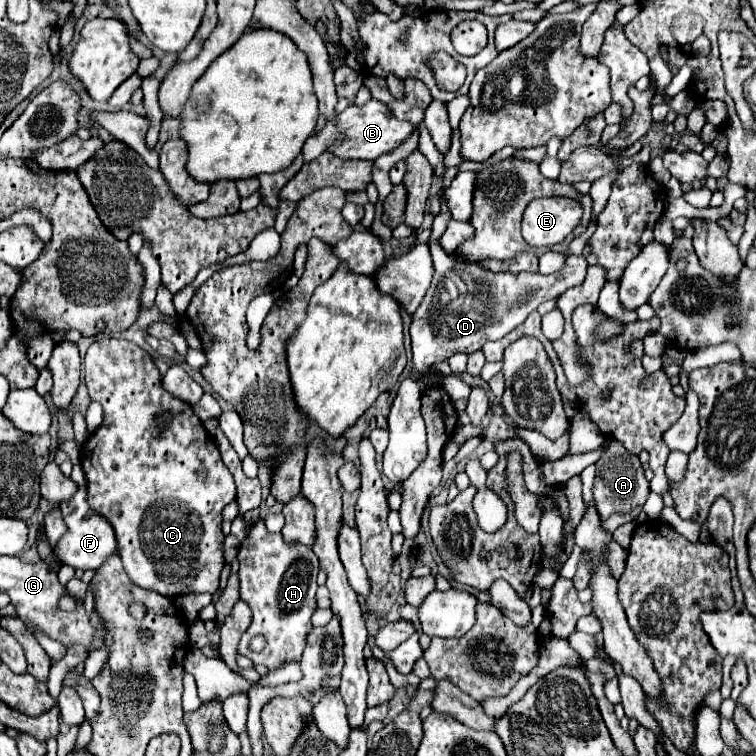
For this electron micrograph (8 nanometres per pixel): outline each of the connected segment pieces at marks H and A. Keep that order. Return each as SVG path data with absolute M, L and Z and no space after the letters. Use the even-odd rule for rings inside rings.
M257 521L247 537L247 543L239 549L239 579L241 579L241 599L251 607L253 621L239 641L237 653L253 661L253 665L263 665L267 671L277 671L293 661L301 659L305 649L305 635L313 629L311 615L317 609L317 573L319 561L311 547L301 543L287 545L281 533L269 533L263 521ZM255 635L267 639L267 647L261 653L249 649L249 641Z
M607 441L607 449L597 459L597 475L593 485L593 505L599 509L599 517L607 519L613 513L635 513L639 505L647 501L649 481L637 455L631 455L619 441Z

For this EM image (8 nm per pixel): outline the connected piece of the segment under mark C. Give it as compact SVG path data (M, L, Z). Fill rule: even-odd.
M99 337L85 353L85 383L91 401L99 401L105 411L103 425L81 449L81 467L87 477L87 501L103 515L117 539L117 553L133 583L157 591L165 597L187 593L217 593L219 575L225 565L221 531L221 511L235 499L235 483L221 461L219 449L205 431L191 405L171 397L161 387L161 377L139 345L119 337ZM171 413L171 423L159 427L157 417Z

